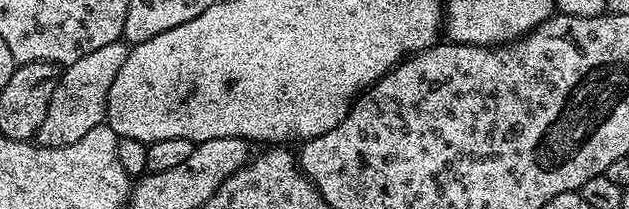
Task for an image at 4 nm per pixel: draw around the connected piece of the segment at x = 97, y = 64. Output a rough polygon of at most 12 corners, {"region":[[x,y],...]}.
{"region":[[123,39],[77,59],[55,84],[45,147],[72,145],[104,124]]}

